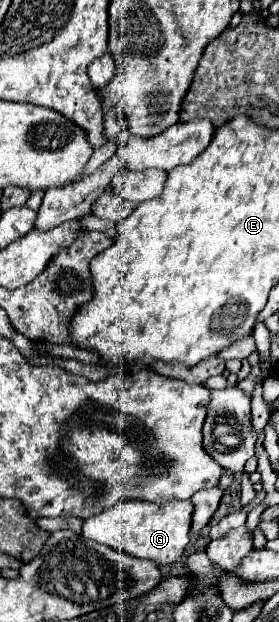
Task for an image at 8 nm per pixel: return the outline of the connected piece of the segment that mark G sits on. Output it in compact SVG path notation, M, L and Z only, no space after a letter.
M123 500L113 508L107 508L101 514L89 518L83 524L81 536L117 548L129 556L153 560L159 566L171 566L183 556L187 544L191 542L191 514L193 514L191 500L171 500L167 504Z

